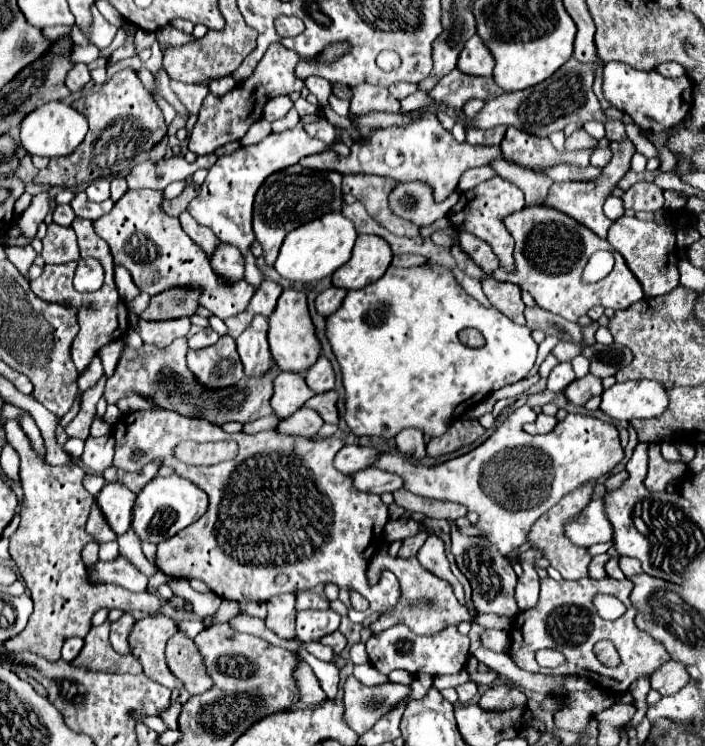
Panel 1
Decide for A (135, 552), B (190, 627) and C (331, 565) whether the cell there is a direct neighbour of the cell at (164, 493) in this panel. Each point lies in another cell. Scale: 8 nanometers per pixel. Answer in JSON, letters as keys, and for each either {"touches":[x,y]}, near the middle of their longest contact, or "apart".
{"A":{"touches":[135,534]},"B":"apart","C":{"touches":[195,520]}}

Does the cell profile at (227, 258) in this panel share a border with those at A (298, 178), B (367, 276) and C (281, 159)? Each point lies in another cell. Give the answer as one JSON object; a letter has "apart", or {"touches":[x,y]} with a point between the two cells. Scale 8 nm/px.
{"A":"apart","B":"apart","C":{"touches":[240,252]}}

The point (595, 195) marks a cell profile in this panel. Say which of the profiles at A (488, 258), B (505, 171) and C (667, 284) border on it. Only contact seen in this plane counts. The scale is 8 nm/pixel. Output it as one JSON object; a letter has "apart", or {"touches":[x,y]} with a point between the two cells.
{"A":{"touches":[575,219]},"B":{"touches":[547,192]},"C":{"touches":[608,229]}}

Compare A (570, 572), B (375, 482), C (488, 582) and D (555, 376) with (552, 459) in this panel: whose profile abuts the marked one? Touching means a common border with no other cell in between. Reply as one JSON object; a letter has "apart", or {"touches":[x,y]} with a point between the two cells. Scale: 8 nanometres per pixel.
{"A":{"touches":[553,507]},"B":{"touches":[392,472]},"C":{"touches":[494,545]},"D":"apart"}

